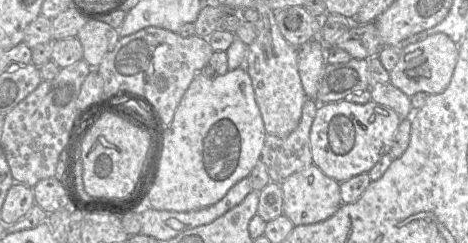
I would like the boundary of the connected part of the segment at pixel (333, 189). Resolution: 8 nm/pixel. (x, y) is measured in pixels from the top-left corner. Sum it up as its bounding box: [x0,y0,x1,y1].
[282,165,342,226]

